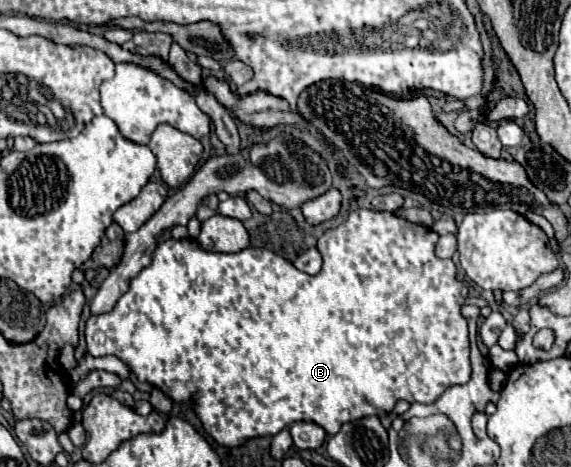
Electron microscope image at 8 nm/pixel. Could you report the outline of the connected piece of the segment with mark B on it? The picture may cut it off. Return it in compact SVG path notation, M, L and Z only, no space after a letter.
M356 209L348 219L336 229L328 229L318 239L318 249L324 257L322 271L318 275L308 275L298 271L284 257L258 247L248 247L238 253L210 253L200 249L196 239L166 239L156 245L152 251L152 261L144 267L130 283L130 289L116 301L114 309L102 315L90 315L86 321L86 345L90 355L106 357L114 355L126 363L140 381L146 381L158 387L172 401L190 401L198 419L202 421L204 431L222 447L244 445L246 439L276 435L296 421L314 421L324 427L326 433L334 435L338 429L362 417L384 417L388 415L398 399L434 403L448 387L464 385L470 381L470 345L468 345L468 327L466 319L460 315L460 307L468 297L464 283L456 279L456 265L452 259L440 259L434 253L438 233L432 229L410 223L402 217L396 217L388 211Z

